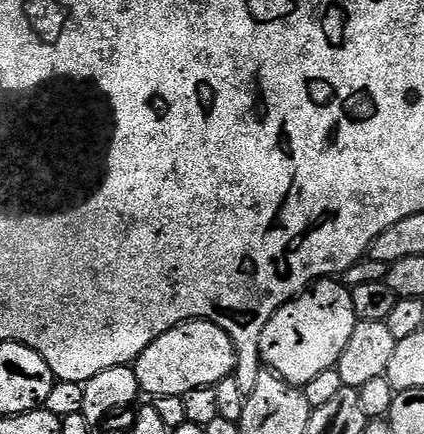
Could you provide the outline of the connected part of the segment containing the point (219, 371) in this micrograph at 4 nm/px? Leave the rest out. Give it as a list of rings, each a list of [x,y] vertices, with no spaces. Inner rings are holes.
[[[190,319],[151,341],[131,366],[146,396],[184,397],[191,389],[214,388],[219,381],[230,378],[237,371],[237,346],[210,319]]]

